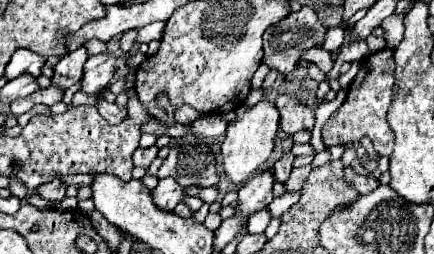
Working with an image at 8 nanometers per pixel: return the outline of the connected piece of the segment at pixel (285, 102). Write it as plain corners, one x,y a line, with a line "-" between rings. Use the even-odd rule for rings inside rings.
288,94
278,96
276,108
280,112
282,130
310,130
310,132
314,130
316,122
314,112
308,106
300,104
300,100
296,100
294,96

